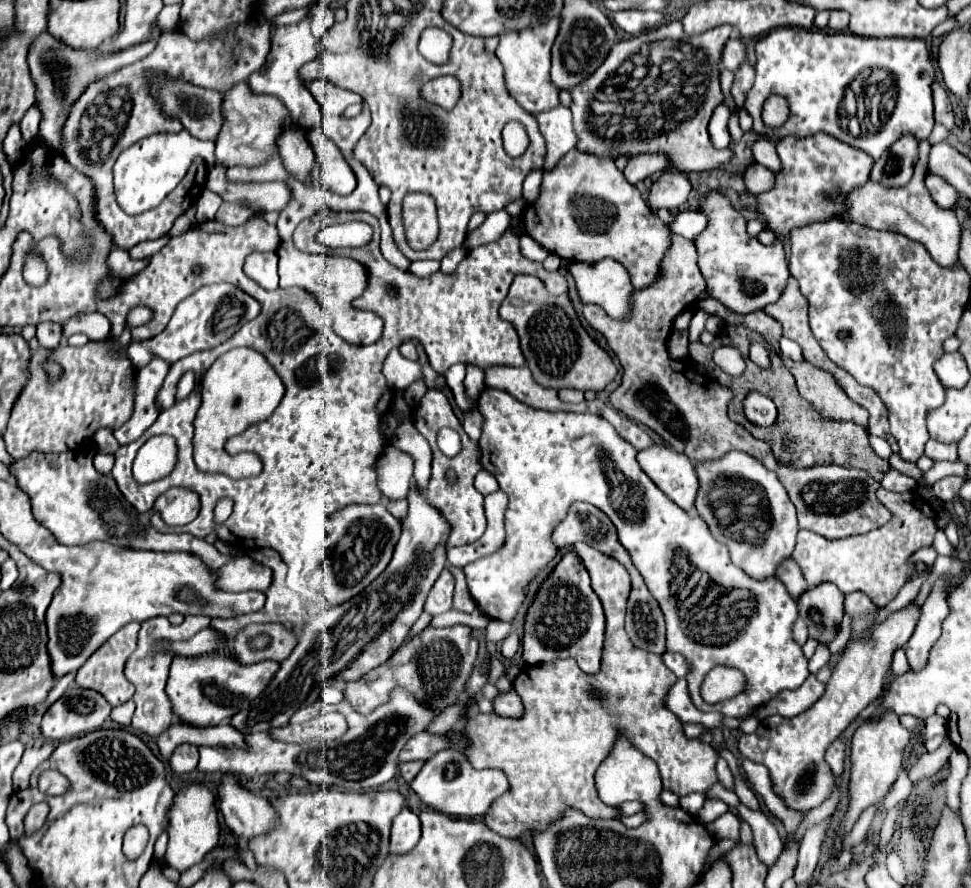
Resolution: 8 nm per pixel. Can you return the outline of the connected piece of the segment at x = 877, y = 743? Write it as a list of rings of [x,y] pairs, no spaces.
[[[891,711],[883,713],[877,721],[865,721],[863,725],[857,727],[853,741],[851,741],[851,801],[849,801],[849,811],[845,815],[843,827],[839,829],[839,835],[835,837],[833,853],[839,851],[843,837],[851,831],[855,821],[859,819],[861,811],[867,809],[873,803],[879,803],[885,799],[893,783],[897,781],[899,769],[901,769],[901,757],[911,739],[911,733],[899,723],[899,717]]]

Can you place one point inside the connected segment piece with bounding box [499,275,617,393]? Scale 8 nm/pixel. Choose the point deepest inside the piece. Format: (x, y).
(559, 352)

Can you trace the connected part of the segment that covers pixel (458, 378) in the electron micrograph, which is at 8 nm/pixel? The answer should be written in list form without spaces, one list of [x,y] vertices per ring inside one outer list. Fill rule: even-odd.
[[[455,363],[451,365],[447,371],[445,371],[445,377],[447,377],[447,385],[451,387],[453,391],[453,397],[457,401],[457,405],[463,409],[467,409],[467,405],[471,403],[471,399],[467,399],[465,395],[465,389],[463,389],[463,379],[465,379],[465,365],[463,363]]]

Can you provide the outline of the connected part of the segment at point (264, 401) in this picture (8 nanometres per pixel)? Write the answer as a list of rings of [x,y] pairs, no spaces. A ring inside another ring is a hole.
[[[245,347],[239,351],[237,349],[227,351],[225,355],[221,355],[205,373],[201,387],[203,387],[201,389],[203,403],[197,411],[195,437],[193,437],[195,465],[201,471],[225,473],[225,475],[231,475],[233,479],[259,475],[263,469],[263,463],[259,461],[259,457],[255,455],[233,457],[223,451],[223,445],[229,437],[243,433],[251,423],[263,421],[275,411],[275,405],[279,405],[285,393],[285,387],[279,375],[271,369],[271,365],[263,355]]]

